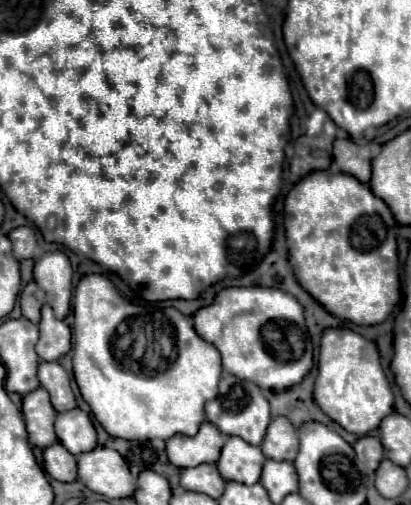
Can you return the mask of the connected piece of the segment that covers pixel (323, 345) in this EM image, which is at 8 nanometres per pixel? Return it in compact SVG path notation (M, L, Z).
M328 328L320 338L318 376L314 382L314 400L326 416L340 424L346 432L368 434L378 428L384 416L392 414L392 390L378 362L372 342L348 328Z

